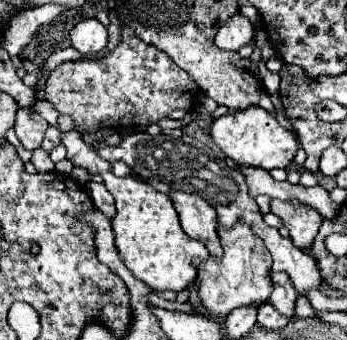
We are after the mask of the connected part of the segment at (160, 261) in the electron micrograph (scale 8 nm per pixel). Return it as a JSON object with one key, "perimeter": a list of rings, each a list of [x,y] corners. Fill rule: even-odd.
{"perimeter":[[[76,131],[66,133],[62,141],[68,149],[66,159],[74,167],[92,169],[94,173],[100,173],[104,177],[104,185],[112,193],[118,209],[112,221],[112,229],[116,235],[116,247],[126,267],[140,281],[144,281],[152,291],[166,291],[166,289],[182,291],[192,281],[196,281],[196,275],[198,275],[196,257],[208,257],[208,249],[182,231],[178,213],[170,197],[132,177],[116,177],[112,173],[110,163],[104,161],[98,153],[94,153],[94,147],[84,143]]]}

